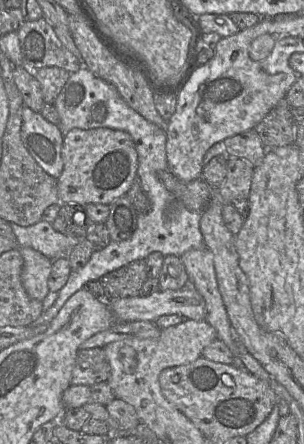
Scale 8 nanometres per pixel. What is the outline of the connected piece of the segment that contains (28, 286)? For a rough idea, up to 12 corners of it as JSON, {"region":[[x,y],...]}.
{"region":[[31,247],[23,258],[21,279],[31,298],[42,302],[50,292],[53,260]]}

